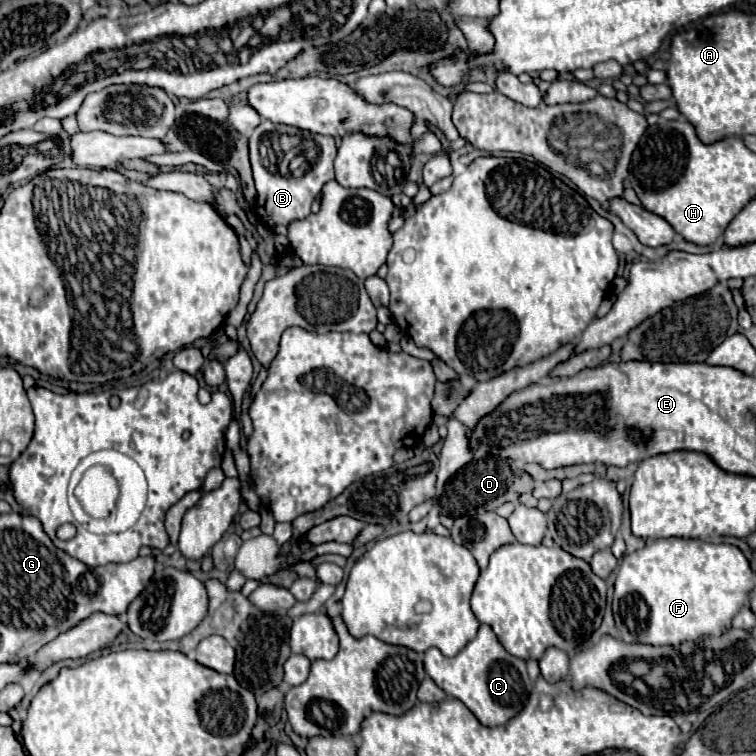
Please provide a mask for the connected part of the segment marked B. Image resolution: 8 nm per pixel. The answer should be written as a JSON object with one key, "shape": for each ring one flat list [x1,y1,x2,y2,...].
{"shape":[[259,127,253,131,253,135,249,137,249,157,251,157,251,167,253,167,253,179,255,179,255,187,257,187,257,215,269,225,287,225,291,223,291,219,303,219,311,213,311,203,315,201,315,197,319,195,323,183,331,181,333,175,333,159,337,155,337,147,335,147,335,139,329,135,311,135,311,139,317,145,317,159,309,161,309,169,305,171,305,175,301,177,281,177,281,175,273,175,269,173,259,157]]}

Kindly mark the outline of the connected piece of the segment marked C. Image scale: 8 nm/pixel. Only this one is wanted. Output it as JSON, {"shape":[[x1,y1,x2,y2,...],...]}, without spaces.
{"shape":[[481,625,473,641,455,657,445,657,437,647,425,651,427,675,451,697,463,701,471,713,487,727,497,727,515,717,527,703,533,689,525,661,507,653,489,625]]}

